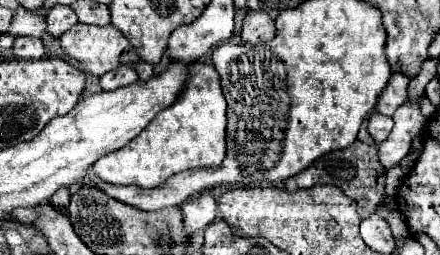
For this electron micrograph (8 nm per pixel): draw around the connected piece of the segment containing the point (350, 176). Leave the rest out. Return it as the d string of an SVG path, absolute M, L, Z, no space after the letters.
M354 141L350 147L340 149L340 151L330 151L318 161L314 161L314 165L306 167L302 173L296 173L294 177L286 179L284 189L296 191L296 189L314 187L314 185L336 185L338 189L342 189L342 193L346 193L348 197L356 201L360 217L366 219L370 217L370 213L374 213L376 205L380 203L384 195L384 183L386 183L386 169L380 165L376 151L378 151L376 145Z

